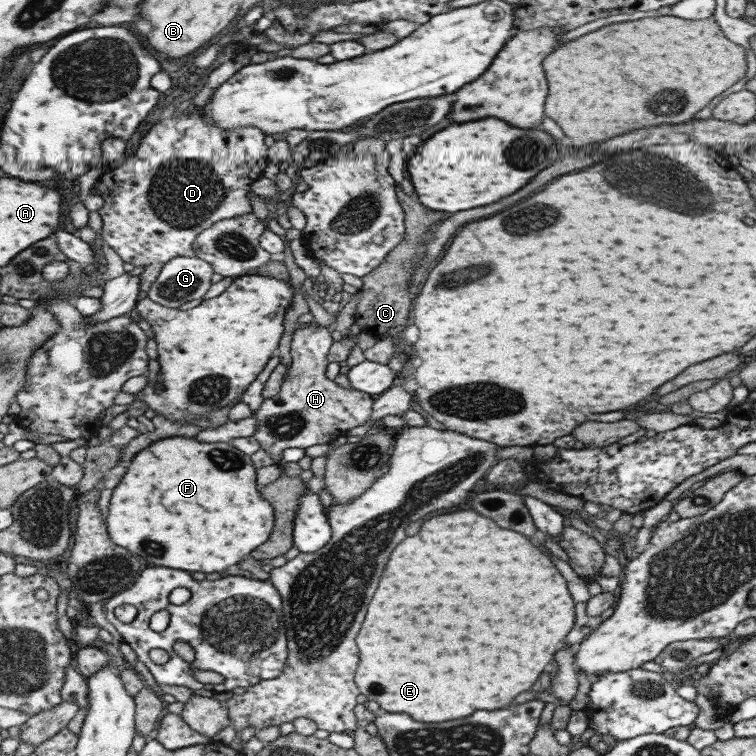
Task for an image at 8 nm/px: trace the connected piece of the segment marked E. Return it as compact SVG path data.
M471 510L433 516L427 522L423 522L423 526L415 536L403 538L385 564L379 586L367 606L367 614L361 624L361 630L355 636L355 644L359 648L359 666L353 677L355 686L367 700L377 702L380 711L405 712L415 722L445 722L445 720L465 718L475 710L497 710L509 704L519 692L531 688L531 684L543 672L545 664L553 658L557 644L565 638L565 634L573 626L573 616L575 616L573 608L575 606L571 602L567 584L561 578L561 574L553 568L551 560L543 556L535 546L531 546L529 540L525 540L521 534L513 530L503 530L495 526L489 518L483 518Z

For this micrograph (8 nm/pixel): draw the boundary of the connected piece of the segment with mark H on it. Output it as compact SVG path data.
M312 319L310 321L312 324L293 332L290 347L292 360L278 394L263 399L259 408L251 412L251 417L257 419L257 430L252 437L261 449L269 453L274 462L281 462L281 452L287 448L306 449L313 444L328 444L335 438L345 435L348 429L365 424L371 414L373 396L355 390L346 390L325 377L325 367L329 363L326 357L333 346L333 340L326 328L318 326Z

